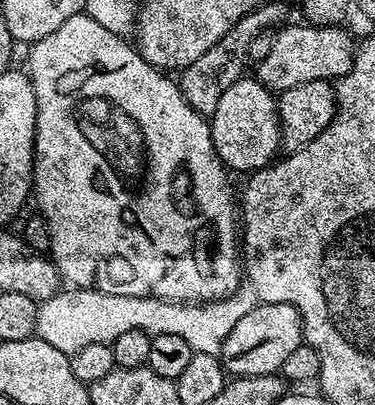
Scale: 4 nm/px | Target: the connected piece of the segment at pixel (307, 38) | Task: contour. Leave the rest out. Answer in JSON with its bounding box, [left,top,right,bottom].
[255,23,358,94]

